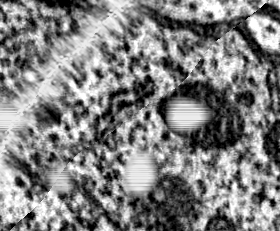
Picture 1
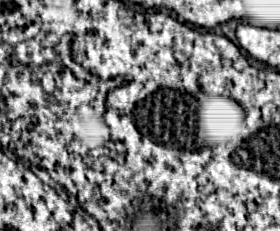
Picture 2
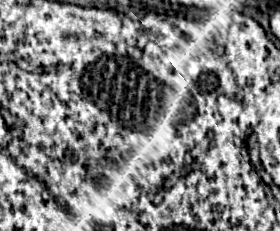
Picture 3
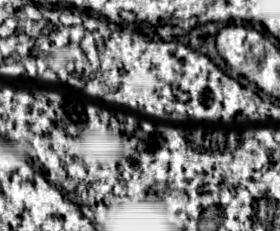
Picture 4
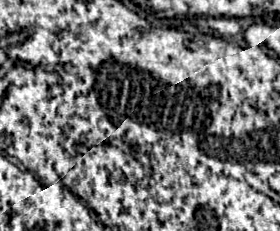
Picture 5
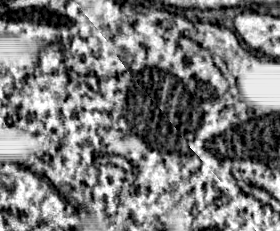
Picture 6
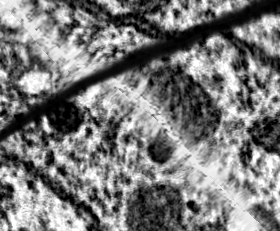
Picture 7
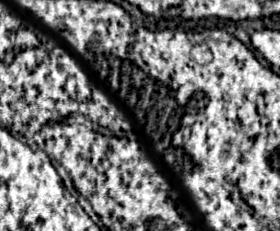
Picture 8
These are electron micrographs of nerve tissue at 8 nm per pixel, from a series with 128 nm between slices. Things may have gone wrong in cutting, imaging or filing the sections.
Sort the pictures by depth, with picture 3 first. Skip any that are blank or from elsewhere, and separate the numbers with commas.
3, 8, 5, 6, 2, 1, 7, 4

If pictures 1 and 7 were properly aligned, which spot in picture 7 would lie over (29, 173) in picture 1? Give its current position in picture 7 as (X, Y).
(38, 170)

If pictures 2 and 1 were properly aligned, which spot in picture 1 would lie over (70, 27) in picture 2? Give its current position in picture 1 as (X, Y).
(60, 41)

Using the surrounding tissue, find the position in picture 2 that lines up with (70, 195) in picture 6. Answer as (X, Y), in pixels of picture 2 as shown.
(63, 185)

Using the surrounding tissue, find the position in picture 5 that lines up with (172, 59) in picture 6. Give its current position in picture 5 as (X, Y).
(172, 74)

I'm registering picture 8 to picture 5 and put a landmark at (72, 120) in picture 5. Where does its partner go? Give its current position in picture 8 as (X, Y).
(93, 103)

